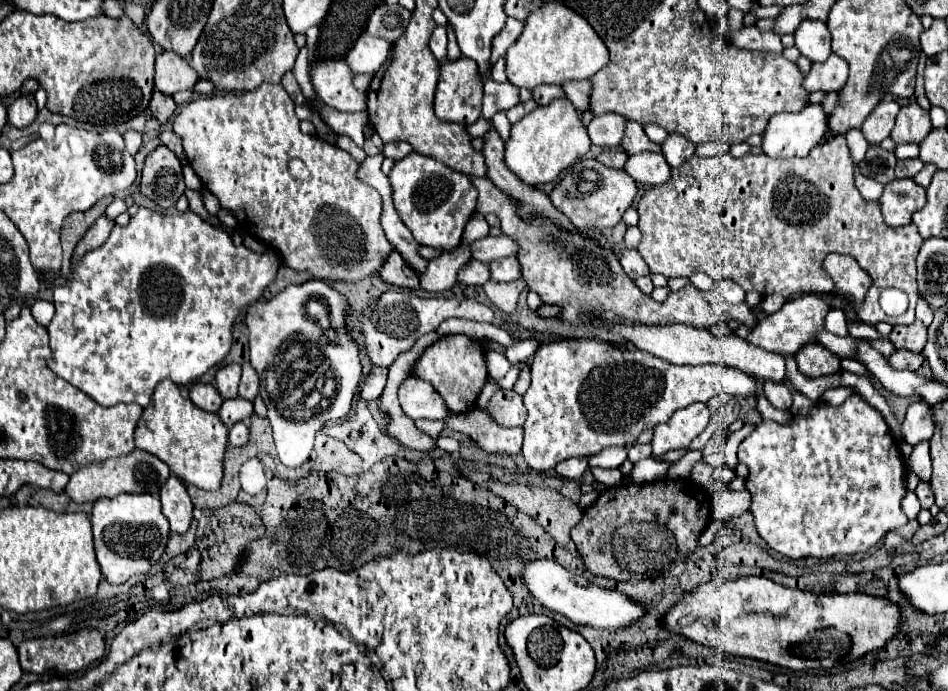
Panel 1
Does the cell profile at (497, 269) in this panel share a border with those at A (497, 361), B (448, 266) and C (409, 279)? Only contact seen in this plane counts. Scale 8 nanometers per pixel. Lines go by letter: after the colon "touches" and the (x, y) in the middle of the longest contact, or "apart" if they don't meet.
A: apart
B: apart
C: apart

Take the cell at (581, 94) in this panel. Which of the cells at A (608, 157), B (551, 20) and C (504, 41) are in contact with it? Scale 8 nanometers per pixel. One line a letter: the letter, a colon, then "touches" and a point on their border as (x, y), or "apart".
A: apart
B: touches (576, 81)
C: apart

